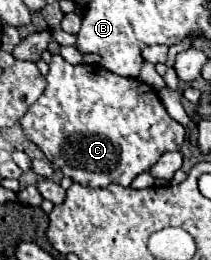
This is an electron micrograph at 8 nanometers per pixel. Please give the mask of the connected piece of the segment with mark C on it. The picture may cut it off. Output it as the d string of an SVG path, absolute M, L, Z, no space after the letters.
M59 54L53 56L47 74L47 88L39 100L27 110L19 120L25 136L41 148L47 160L81 186L129 186L135 176L147 172L165 152L179 150L185 142L185 128L175 122L165 106L161 104L157 92L137 78L123 78L103 70L99 64L73 66L65 62Z

